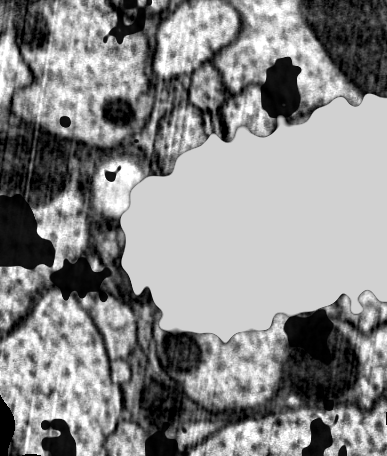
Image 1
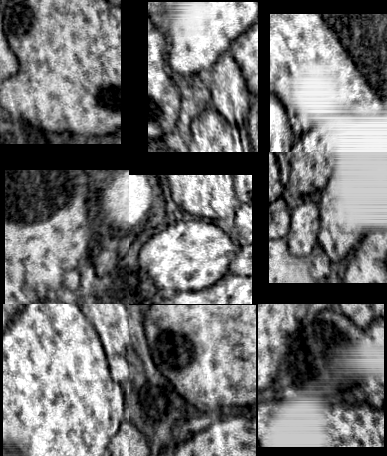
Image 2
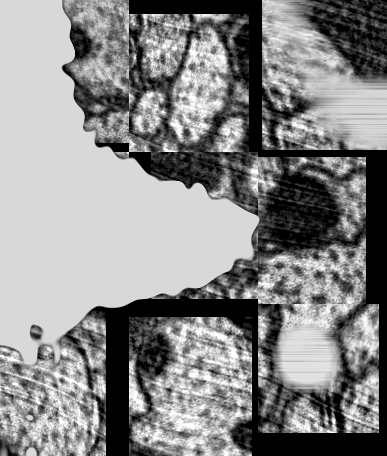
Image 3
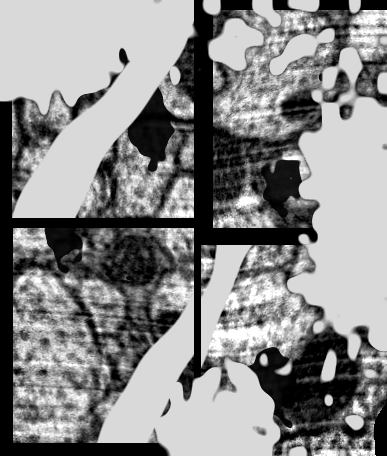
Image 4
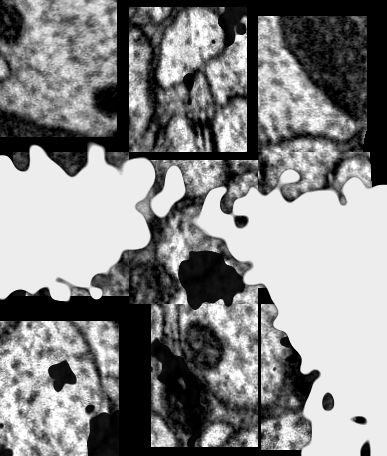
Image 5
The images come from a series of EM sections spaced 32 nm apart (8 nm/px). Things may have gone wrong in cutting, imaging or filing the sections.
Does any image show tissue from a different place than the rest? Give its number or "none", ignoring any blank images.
none

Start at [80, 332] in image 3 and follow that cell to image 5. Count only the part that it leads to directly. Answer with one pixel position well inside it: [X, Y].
[111, 341]

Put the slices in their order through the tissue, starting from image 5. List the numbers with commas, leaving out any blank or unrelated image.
5, 4, 1, 2, 3

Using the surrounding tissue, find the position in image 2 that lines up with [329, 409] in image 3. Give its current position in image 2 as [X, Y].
[240, 136]

